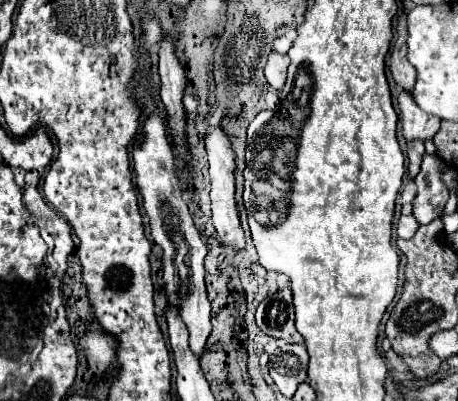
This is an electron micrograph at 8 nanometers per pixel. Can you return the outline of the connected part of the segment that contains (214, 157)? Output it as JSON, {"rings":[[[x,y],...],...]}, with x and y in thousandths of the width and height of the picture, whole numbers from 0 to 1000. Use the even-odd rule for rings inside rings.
{"rings":[[[467,312],[450,332],[450,377],[454,377],[454,411],[459,411],[459,501],[463,501],[463,556],[480,586],[480,596],[515,621],[533,621],[533,571],[524,561],[524,536],[511,501],[511,421],[515,421],[515,387],[507,377],[507,357],[493,337],[493,327],[480,312]]]}

